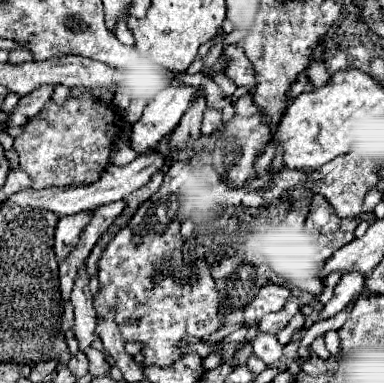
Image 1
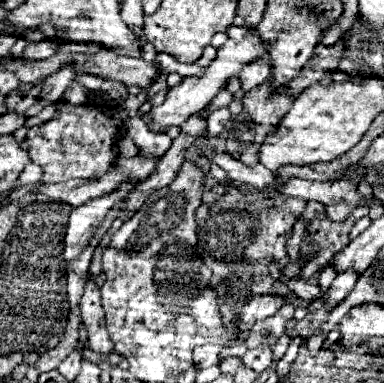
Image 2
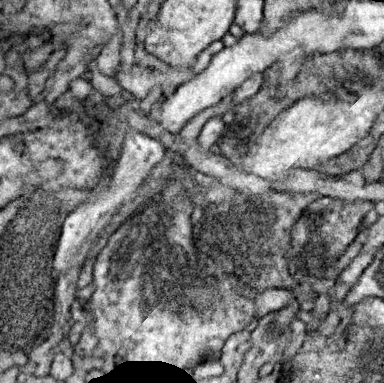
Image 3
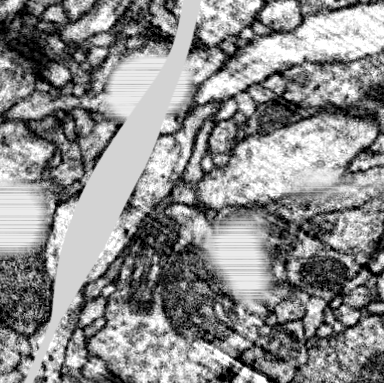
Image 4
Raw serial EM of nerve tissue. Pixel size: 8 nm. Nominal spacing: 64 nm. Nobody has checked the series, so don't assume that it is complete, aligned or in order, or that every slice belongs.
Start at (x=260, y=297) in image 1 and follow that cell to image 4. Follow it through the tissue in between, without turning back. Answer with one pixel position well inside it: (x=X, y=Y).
(x=291, y=310)

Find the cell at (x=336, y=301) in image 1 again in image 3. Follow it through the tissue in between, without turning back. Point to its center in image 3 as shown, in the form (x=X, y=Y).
(x=355, y=270)

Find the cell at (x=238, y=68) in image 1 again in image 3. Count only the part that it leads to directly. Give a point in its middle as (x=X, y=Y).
(x=252, y=87)

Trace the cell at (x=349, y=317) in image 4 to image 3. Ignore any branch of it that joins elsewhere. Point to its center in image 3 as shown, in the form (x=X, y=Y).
(x=330, y=325)

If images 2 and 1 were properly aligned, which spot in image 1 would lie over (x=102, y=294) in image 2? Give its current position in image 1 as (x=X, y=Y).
(x=92, y=301)

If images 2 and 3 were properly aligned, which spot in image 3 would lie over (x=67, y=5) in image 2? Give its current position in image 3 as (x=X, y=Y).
(x=63, y=11)

